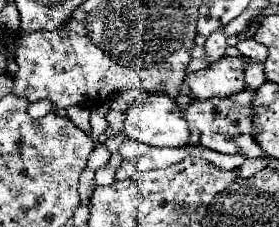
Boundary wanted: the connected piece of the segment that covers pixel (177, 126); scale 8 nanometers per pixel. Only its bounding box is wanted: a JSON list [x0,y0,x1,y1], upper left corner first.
[124,93,190,147]

